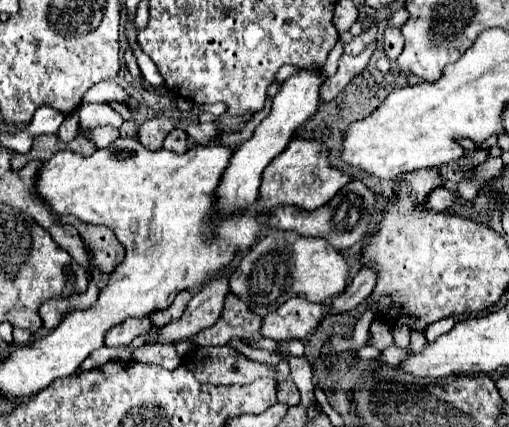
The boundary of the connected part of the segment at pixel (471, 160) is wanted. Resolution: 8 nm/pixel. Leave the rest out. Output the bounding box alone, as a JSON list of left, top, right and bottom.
[458,140,488,168]

